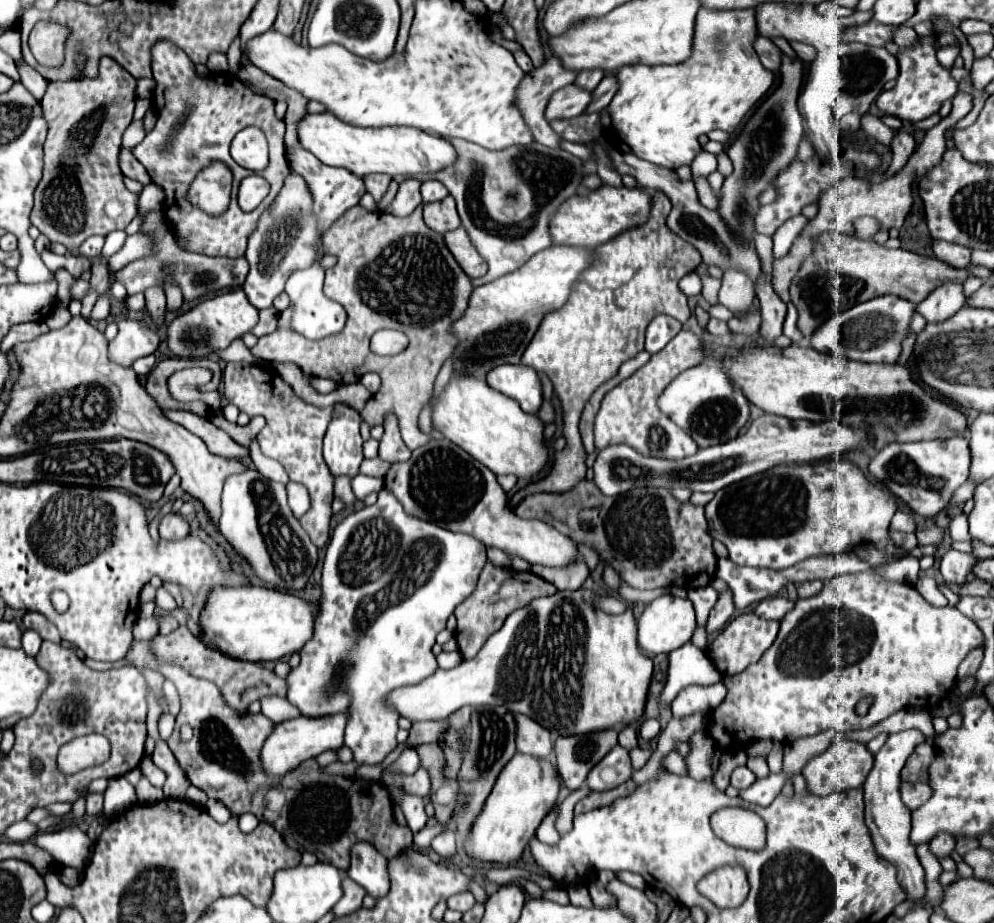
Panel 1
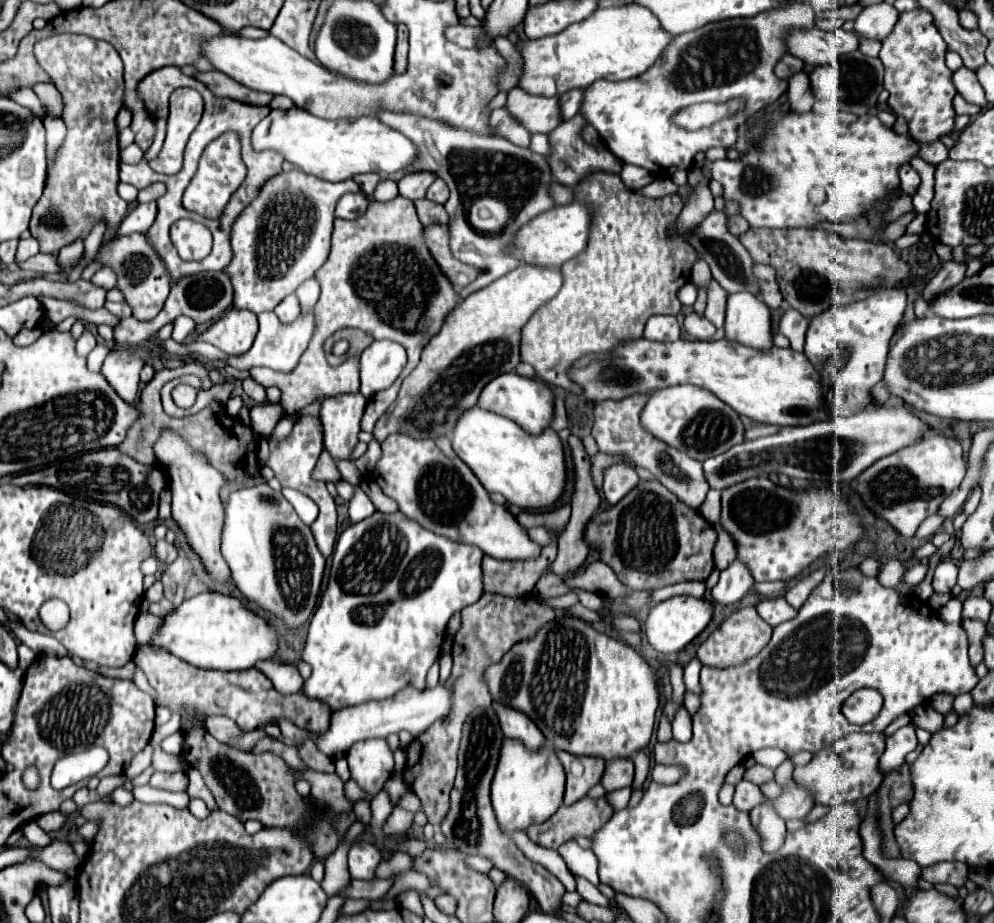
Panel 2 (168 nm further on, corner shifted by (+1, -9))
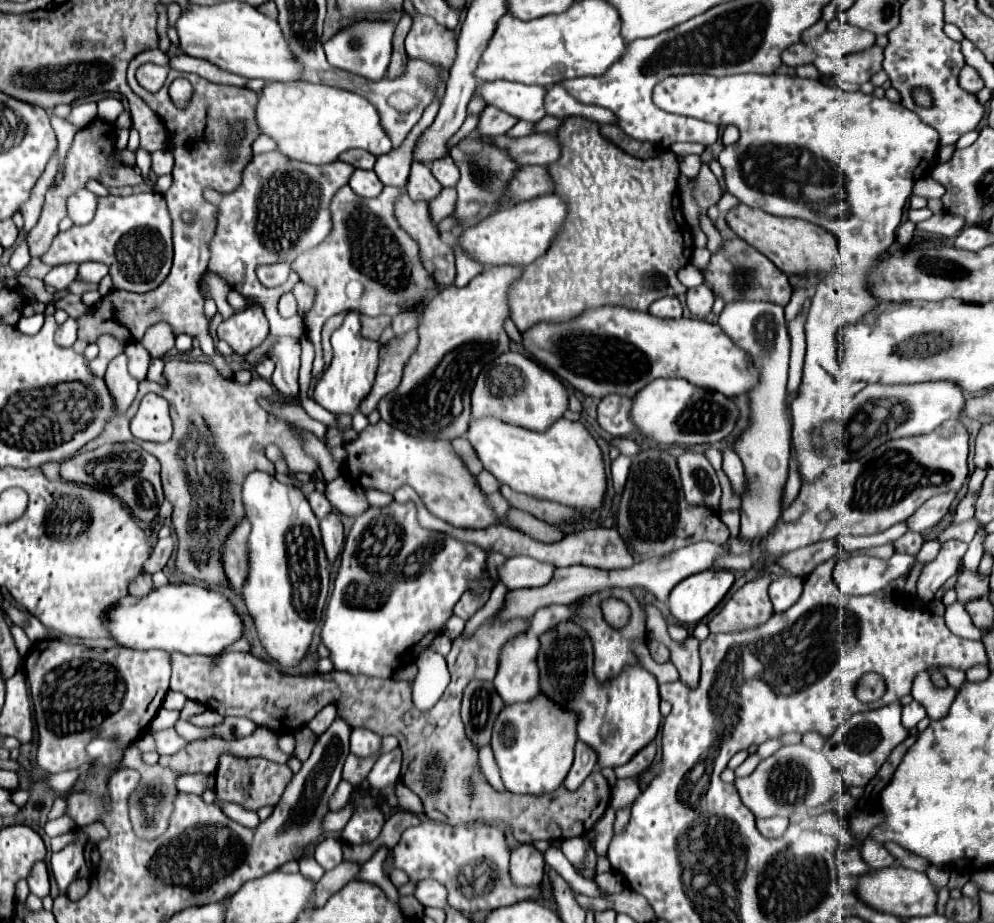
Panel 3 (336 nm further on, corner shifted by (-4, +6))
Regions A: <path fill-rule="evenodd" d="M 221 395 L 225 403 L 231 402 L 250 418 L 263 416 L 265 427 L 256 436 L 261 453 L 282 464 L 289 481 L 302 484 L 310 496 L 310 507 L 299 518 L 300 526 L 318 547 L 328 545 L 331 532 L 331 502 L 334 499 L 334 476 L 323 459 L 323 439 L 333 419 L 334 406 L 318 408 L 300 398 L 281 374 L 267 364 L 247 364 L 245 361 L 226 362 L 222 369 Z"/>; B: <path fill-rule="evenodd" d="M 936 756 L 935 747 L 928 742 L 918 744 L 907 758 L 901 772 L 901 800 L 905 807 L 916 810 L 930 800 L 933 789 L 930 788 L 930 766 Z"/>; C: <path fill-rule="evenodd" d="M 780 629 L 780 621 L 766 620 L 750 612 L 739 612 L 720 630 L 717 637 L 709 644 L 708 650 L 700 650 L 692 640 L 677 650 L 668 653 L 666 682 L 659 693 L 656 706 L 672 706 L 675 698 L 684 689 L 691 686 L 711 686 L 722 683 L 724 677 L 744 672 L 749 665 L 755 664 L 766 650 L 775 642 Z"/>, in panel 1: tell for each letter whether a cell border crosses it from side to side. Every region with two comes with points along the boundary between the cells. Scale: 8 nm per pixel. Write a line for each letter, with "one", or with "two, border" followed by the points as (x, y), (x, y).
A: one
B: two, border (902, 781), (918, 780), (929, 783)
C: two, border (706, 651), (706, 655), (712, 664), (724, 676)

